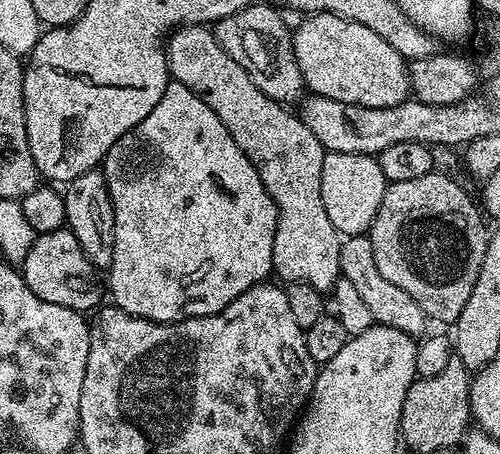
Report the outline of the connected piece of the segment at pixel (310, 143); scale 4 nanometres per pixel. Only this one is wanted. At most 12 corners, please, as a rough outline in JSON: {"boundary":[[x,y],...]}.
{"boundary":[[215,31],[167,37],[168,75],[230,130],[278,210],[273,273],[328,294],[340,232],[326,149]]}

